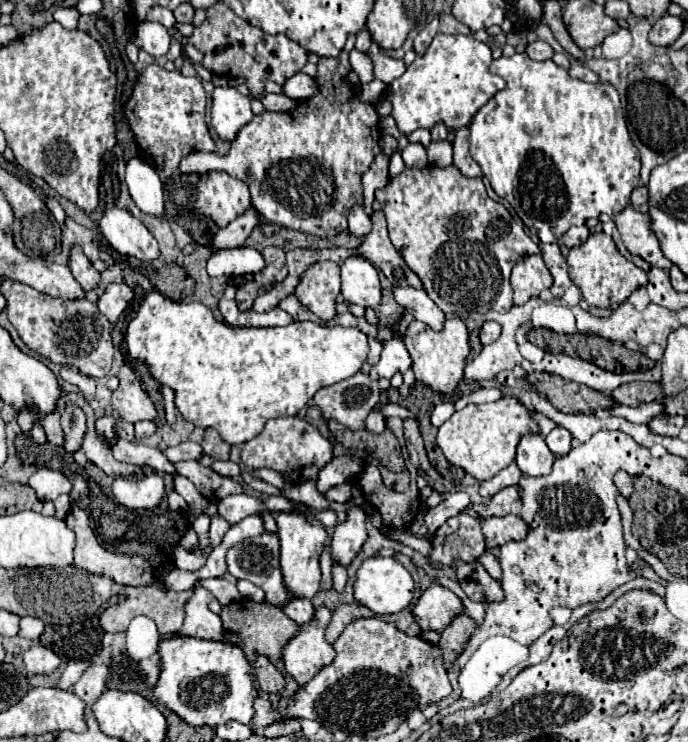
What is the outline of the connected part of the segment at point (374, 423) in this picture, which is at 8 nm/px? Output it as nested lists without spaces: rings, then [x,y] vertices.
[[[372,410],[372,412],[368,414],[366,428],[368,428],[370,432],[374,432],[374,434],[382,434],[382,432],[386,430],[386,420],[384,420],[384,416],[382,416],[378,410]]]

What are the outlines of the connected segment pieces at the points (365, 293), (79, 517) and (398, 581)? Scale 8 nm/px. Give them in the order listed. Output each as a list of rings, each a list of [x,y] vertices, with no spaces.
[[[350,256],[342,264],[342,296],[362,308],[376,308],[380,304],[380,278],[366,258]]]
[[[72,506],[70,512],[66,514],[66,524],[70,530],[76,532],[76,550],[74,550],[74,566],[90,572],[90,574],[98,574],[98,576],[106,576],[116,580],[118,584],[130,584],[130,586],[150,586],[156,582],[154,578],[154,570],[148,564],[148,560],[144,560],[142,556],[124,556],[124,554],[112,554],[106,552],[97,539],[94,530],[90,528],[90,518],[88,514],[78,508]]]
[[[372,556],[372,558],[366,558],[358,568],[358,576],[354,582],[354,598],[362,606],[370,608],[374,614],[394,614],[404,610],[412,600],[412,592],[414,592],[414,580],[410,572],[394,558]]]

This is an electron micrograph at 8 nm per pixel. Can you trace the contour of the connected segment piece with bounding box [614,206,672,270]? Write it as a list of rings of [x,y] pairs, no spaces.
[[[626,206],[614,220],[622,234],[626,248],[632,254],[644,258],[646,262],[650,262],[656,268],[662,268],[662,270],[672,268],[672,262],[668,258],[664,258],[664,254],[660,250],[660,242],[658,242],[656,234],[652,234],[652,218],[648,214],[640,214],[640,212],[632,210],[632,206]]]

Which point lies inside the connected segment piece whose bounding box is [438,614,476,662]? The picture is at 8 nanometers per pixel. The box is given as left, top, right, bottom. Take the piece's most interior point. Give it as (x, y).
(454, 638)

